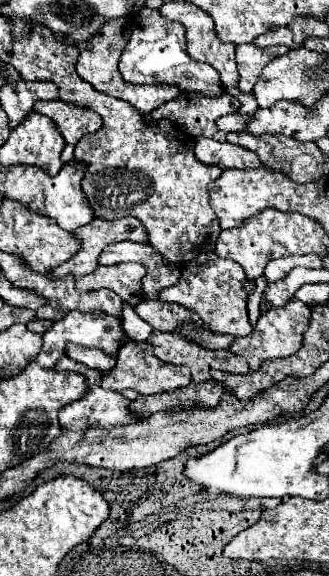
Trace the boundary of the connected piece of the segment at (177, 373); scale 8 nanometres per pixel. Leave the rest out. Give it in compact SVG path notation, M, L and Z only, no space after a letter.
M124 343L118 351L118 361L116 367L106 373L102 377L102 387L104 389L112 389L112 391L122 391L122 389L134 389L140 395L156 395L156 393L164 393L164 391L176 391L176 389L184 389L190 383L190 375L188 369L180 367L180 365L170 365L164 363L160 359L156 359L152 355L152 345L148 343Z

